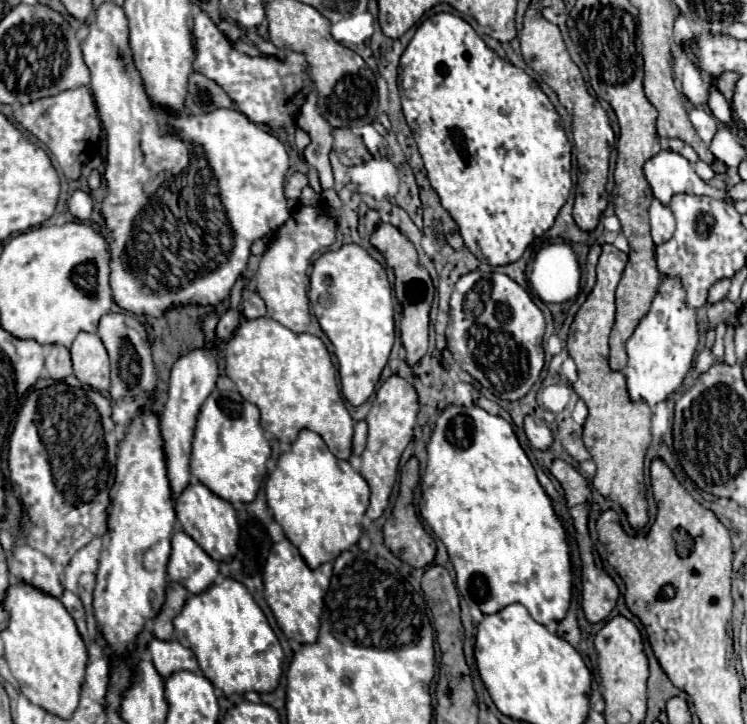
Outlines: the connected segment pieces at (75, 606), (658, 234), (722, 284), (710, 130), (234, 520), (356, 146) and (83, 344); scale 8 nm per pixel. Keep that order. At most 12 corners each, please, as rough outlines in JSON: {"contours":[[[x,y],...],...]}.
{"contours":[[[63,592],[59,600],[75,620],[79,634],[87,634],[85,608],[79,596]],[[657,198],[649,206],[655,244],[667,242],[675,232],[669,206]],[[729,278],[715,282],[709,290],[709,300],[723,300],[731,286]],[[699,106],[689,112],[699,138],[711,144],[717,118]],[[193,480],[175,514],[213,560],[237,554],[239,516]],[[347,128],[333,130],[335,152],[345,166],[363,164],[371,152]],[[81,332],[69,352],[79,382],[109,388],[109,356]]]}

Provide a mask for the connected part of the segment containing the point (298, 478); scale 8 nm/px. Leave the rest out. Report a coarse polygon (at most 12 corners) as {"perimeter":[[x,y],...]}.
{"perimeter":[[299,432],[267,504],[313,570],[359,542],[369,486]]}

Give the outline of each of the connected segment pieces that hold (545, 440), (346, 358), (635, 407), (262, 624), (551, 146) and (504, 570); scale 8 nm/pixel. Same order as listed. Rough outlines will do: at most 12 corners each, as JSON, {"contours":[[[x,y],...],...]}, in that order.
{"contours":[[[525,416],[531,446],[547,450],[553,434],[541,418]],[[359,244],[315,260],[313,314],[343,396],[373,394],[395,338],[387,272]],[[603,244],[569,330],[593,488],[639,530],[651,408],[607,364],[627,254]],[[241,582],[173,624],[227,698],[277,688],[281,644]],[[455,14],[401,56],[401,104],[465,246],[517,262],[571,190],[523,70]],[[447,406],[419,512],[457,590],[543,626],[563,524],[511,424]]]}

